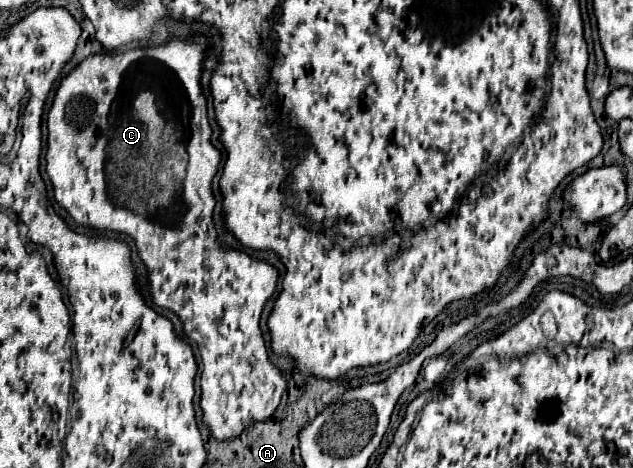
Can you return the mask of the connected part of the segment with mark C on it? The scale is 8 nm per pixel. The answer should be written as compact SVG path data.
M173 38L167 44L151 46L151 48L137 48L137 50L127 50L115 56L89 56L85 58L73 72L69 72L63 80L61 86L55 94L47 128L49 128L49 150L47 150L47 174L53 182L53 194L55 200L69 212L69 216L83 226L91 226L101 232L121 232L133 238L137 244L137 250L141 258L145 260L149 268L149 282L151 282L151 296L157 306L173 310L185 324L185 334L189 340L195 340L201 352L203 360L203 377L201 378L201 400L200 406L203 411L203 420L209 426L211 434L217 440L227 440L231 436L239 436L251 422L267 420L273 416L275 408L279 406L279 400L287 388L287 380L279 372L277 366L271 366L261 328L259 328L259 316L263 312L263 306L267 298L274 292L278 282L278 272L271 264L255 260L247 254L241 254L237 250L227 250L219 246L215 224L213 224L213 210L215 210L215 198L211 192L211 180L217 172L221 153L211 144L211 126L207 118L207 106L205 106L205 96L201 92L199 76L201 76L201 66L203 66L203 50L209 46L205 38L195 38L191 42L183 42Z

